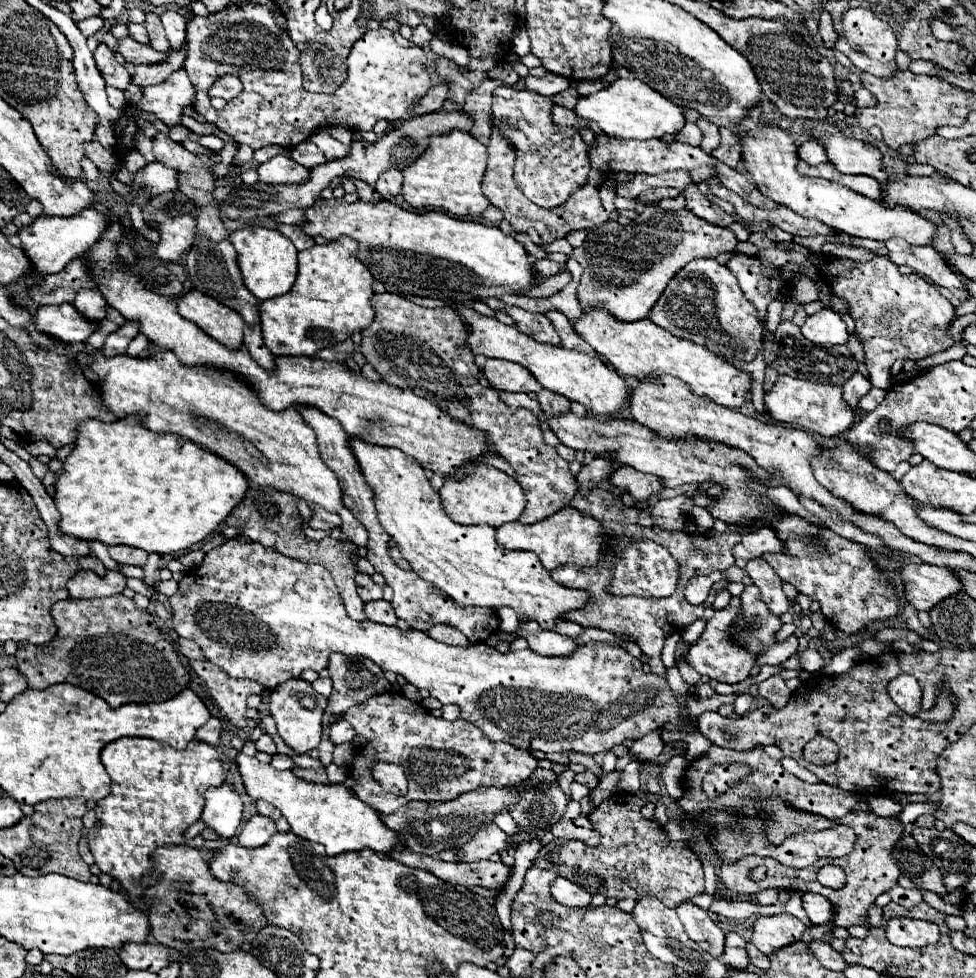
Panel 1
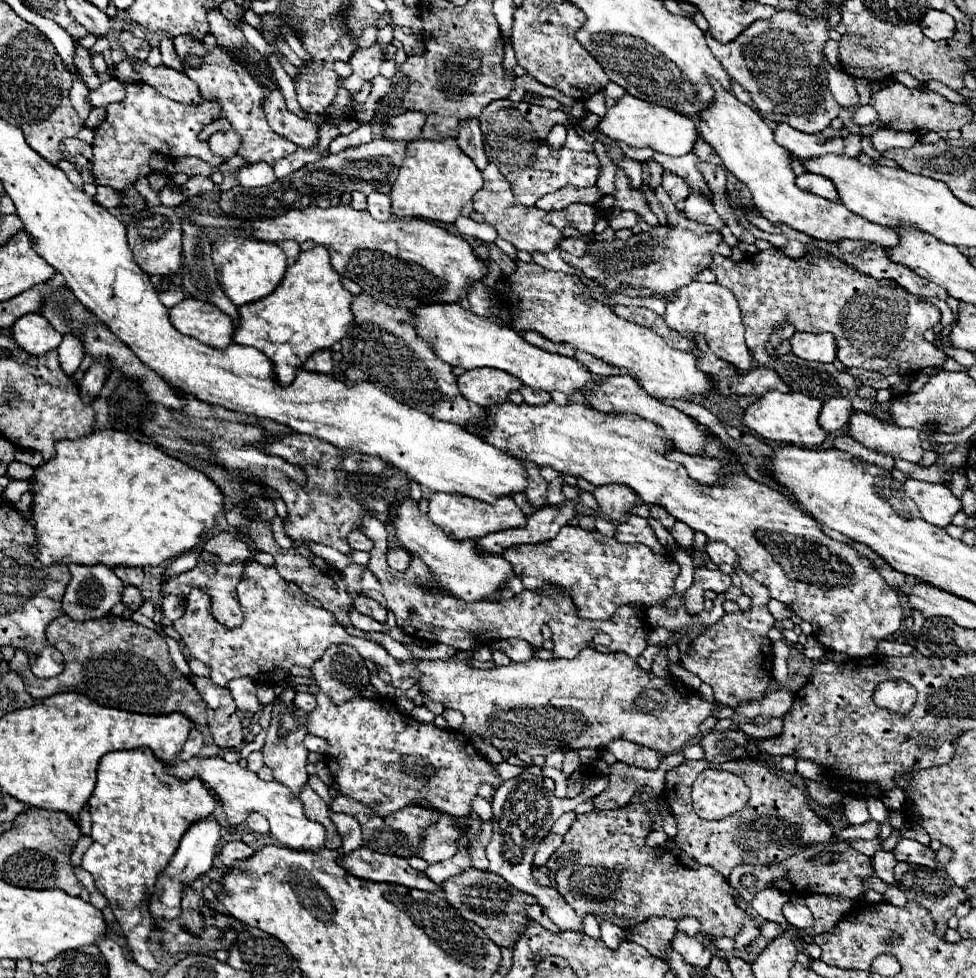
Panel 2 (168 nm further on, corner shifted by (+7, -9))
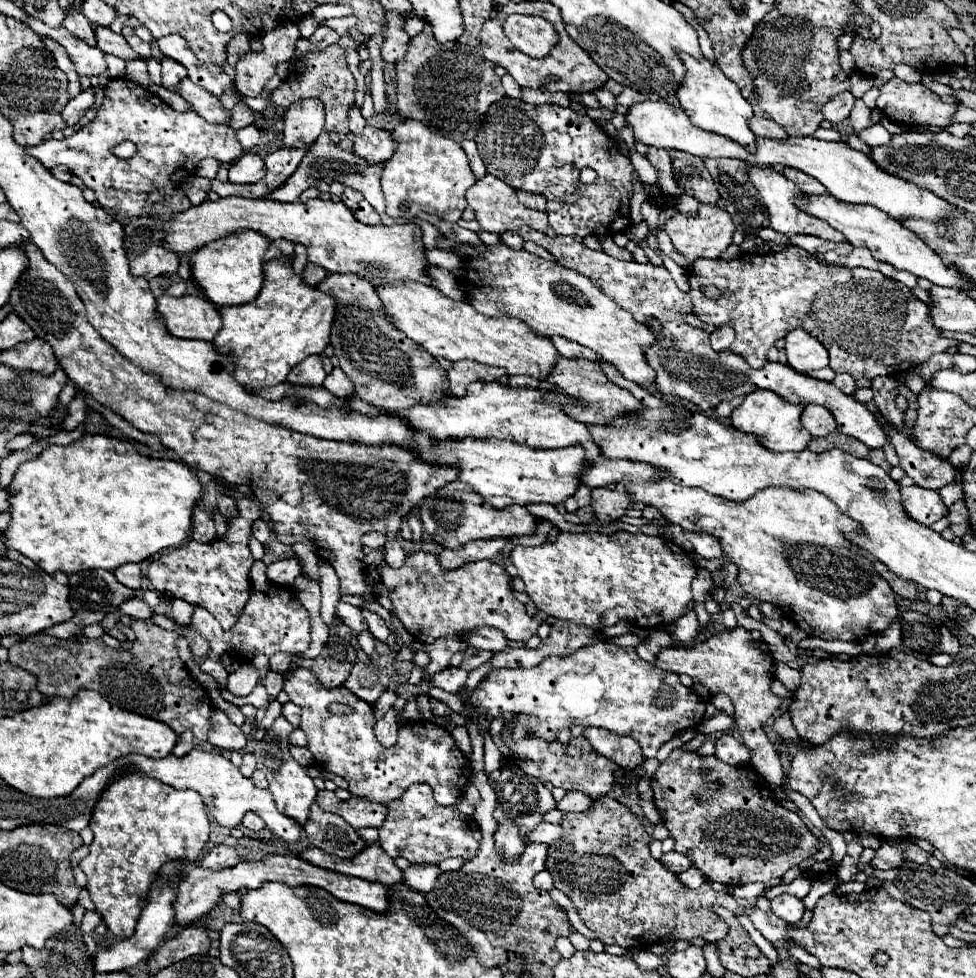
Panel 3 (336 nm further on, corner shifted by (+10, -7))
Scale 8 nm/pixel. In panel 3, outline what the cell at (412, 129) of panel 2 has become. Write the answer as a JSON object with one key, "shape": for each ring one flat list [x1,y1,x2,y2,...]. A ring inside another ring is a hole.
{"shape":[[358,107,350,109,350,131,356,135,352,151,362,157,368,165,378,165,384,163,392,157,394,145,390,131,385,129,374,129,368,125,368,121,360,115]]}

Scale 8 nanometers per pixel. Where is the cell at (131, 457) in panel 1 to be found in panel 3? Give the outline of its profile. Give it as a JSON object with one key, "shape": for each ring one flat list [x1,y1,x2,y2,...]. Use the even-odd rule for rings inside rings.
{"shape":[[84,435,78,441,70,443,70,445,48,445,36,459,22,463,14,477,12,483,8,487,10,491,10,523,4,529,4,547,6,549,16,549,18,553,22,553,24,557,36,561,36,565,40,565,48,575,54,575,56,571,64,571,66,575,78,573,78,571,86,571,86,569,108,569,114,571,116,567,124,565,124,563,140,563,144,559,148,559,150,555,158,553,160,549,168,549,168,547,180,547,190,531,192,525,192,507,196,505,196,501,202,495,202,487,196,479,196,475,190,471,190,467,186,467,184,463,178,461,170,461,170,459,148,459,136,453,134,445,122,439,114,439,114,437,104,437,104,435]]}

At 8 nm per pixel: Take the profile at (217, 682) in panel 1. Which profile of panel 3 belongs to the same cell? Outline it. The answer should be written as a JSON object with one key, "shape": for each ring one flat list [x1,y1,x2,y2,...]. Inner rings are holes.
{"shape":[[214,709,208,741,218,749,228,749,228,751,240,751,246,747,246,735,240,731,240,727,230,723,226,713,220,709]]}

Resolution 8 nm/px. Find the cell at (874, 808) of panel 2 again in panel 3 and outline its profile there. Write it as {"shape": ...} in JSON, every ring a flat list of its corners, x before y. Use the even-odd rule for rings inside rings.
{"shape":[[896,839,882,841,882,847,876,851,870,865,874,869,894,869,894,867,898,867,904,861,902,845,904,845,904,841,896,841]]}

